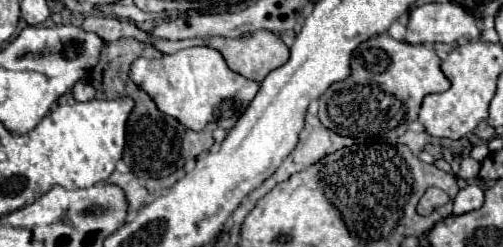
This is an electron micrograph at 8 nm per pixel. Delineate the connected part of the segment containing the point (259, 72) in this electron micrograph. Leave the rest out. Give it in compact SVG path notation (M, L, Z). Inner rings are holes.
M258 30L254 34L246 34L246 36L240 36L240 38L234 38L234 40L228 40L228 38L222 38L222 36L206 38L206 40L194 38L194 40L186 40L186 42L184 40L178 40L178 42L172 42L172 40L152 40L152 46L156 50L160 50L162 54L172 54L172 52L176 52L180 48L198 46L198 44L220 50L224 60L226 60L226 64L234 72L238 72L238 74L242 74L242 76L246 76L248 80L254 80L254 82L262 82L264 76L268 76L268 72L272 72L274 68L282 66L288 60L288 56L290 56L288 46L278 36L274 36L270 30Z

